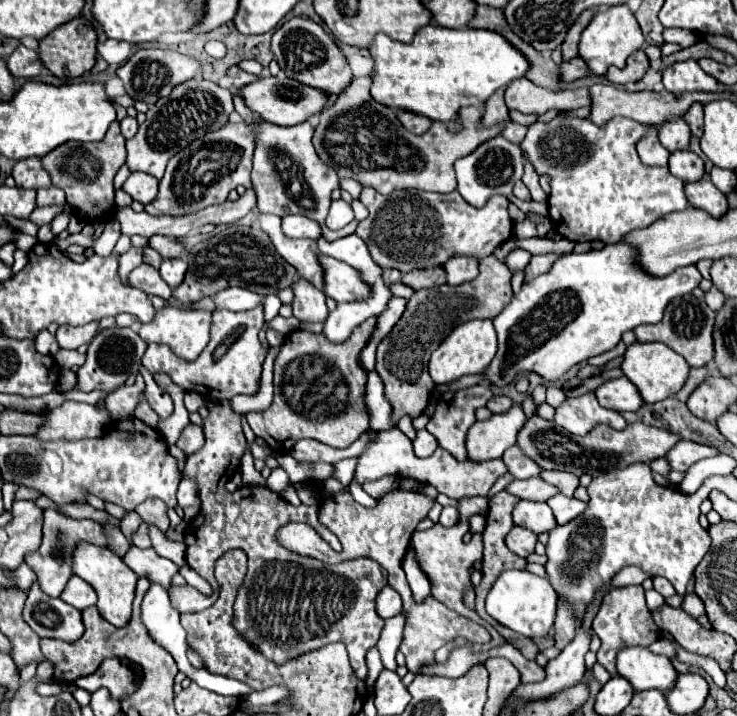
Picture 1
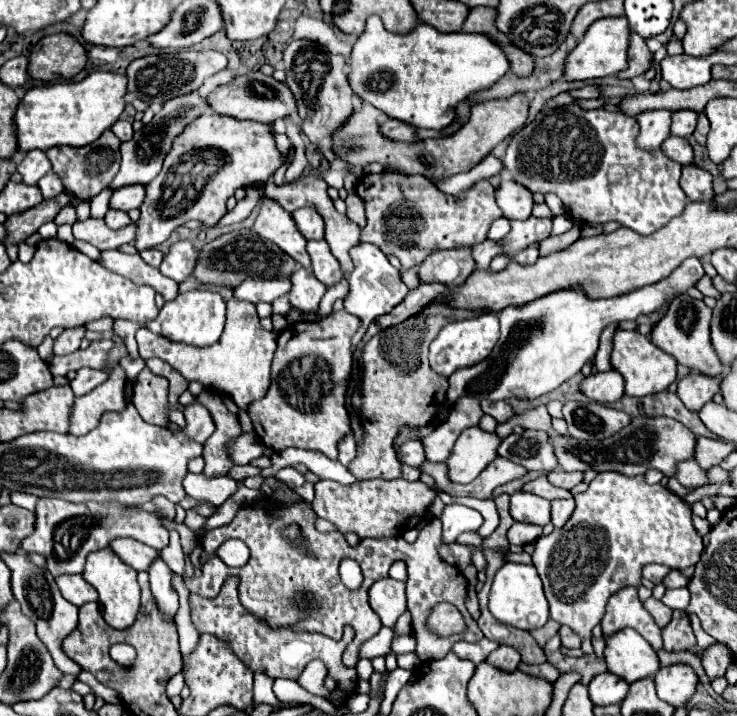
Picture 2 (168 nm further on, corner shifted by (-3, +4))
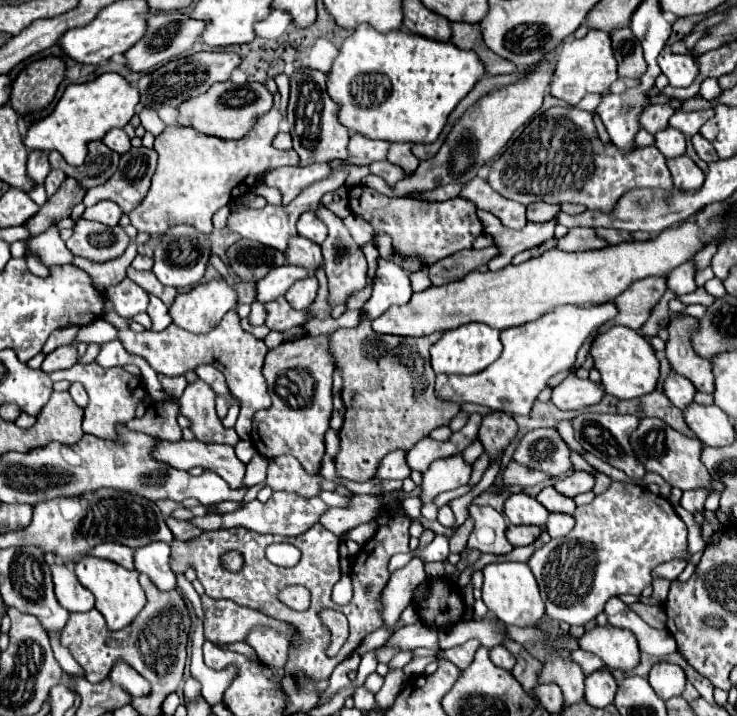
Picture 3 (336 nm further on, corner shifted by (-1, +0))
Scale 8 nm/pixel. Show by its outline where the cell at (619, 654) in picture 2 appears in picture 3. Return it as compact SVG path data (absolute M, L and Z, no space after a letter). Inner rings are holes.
M596 626L580 638L580 648L602 658L608 670L634 670L640 664L638 642L632 632L614 626Z

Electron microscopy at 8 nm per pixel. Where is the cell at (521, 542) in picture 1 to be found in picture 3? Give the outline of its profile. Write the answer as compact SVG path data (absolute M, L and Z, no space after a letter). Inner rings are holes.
M508 526L506 538L512 546L528 546L540 536L538 526Z

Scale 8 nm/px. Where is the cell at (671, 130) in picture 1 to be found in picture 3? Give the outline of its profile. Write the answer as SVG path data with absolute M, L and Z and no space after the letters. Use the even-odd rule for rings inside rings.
M696 110L696 112L674 112L674 116L670 118L670 126L676 130L682 130L684 136L694 136L702 124L712 118L714 112L712 110Z

